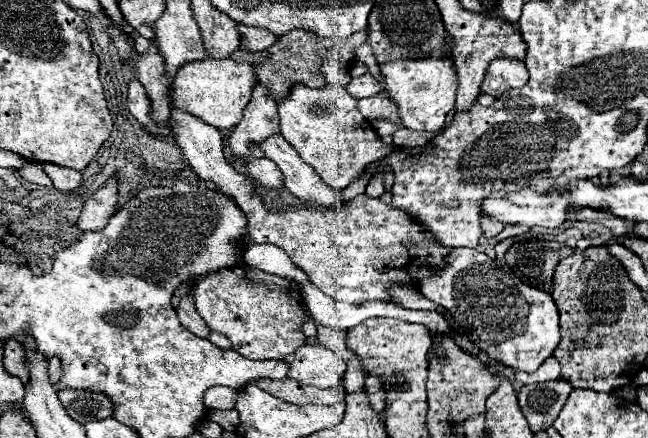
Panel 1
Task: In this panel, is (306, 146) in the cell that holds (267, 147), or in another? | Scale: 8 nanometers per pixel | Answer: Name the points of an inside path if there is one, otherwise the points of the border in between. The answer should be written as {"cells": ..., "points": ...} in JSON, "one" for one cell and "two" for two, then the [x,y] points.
{"cells":"two","points":[[279,132],[298,151],[300,157],[308,165],[311,165],[318,172],[318,175],[321,175],[324,183],[327,183],[338,192]]}

